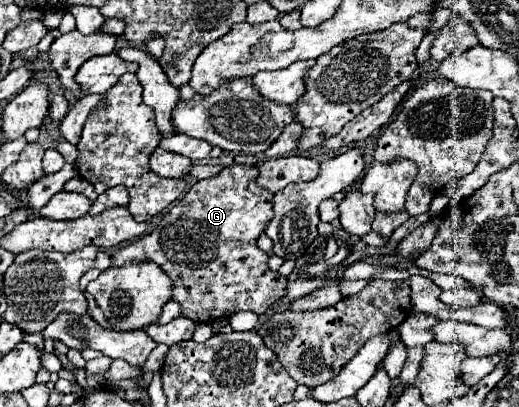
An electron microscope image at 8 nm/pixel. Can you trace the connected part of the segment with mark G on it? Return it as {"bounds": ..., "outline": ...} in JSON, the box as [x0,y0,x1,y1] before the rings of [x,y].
{"bounds":[111,166,287,322],"outline":[[[229,166],[219,176],[199,180],[193,184],[181,200],[161,218],[161,222],[139,240],[117,248],[111,254],[111,266],[125,266],[131,262],[155,262],[173,280],[173,300],[181,306],[183,316],[193,322],[213,322],[233,316],[235,312],[251,310],[265,314],[277,300],[287,294],[287,278],[269,270],[269,256],[257,248],[257,238],[273,218],[271,200],[273,194],[257,184],[257,168],[253,166]]]}

